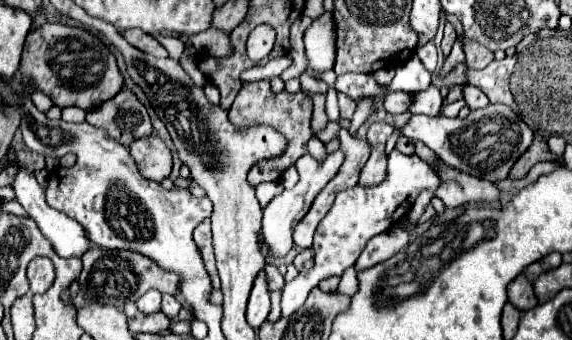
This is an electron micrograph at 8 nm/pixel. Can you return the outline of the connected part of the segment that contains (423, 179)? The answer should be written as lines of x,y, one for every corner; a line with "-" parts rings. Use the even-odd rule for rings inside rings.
395,148
389,154
389,166
387,166
387,180
379,186
353,186
351,190
343,190
337,194
331,210
327,216
319,222
315,230
315,266
311,270
303,270
295,280
287,282
281,292
281,316
289,318
297,310
303,308
307,294
327,276
341,276
345,268
353,266
359,258
365,244
381,234
387,232
395,222
399,222
413,206
415,198
423,190
435,190
439,188
441,180
439,174
431,164
415,156
403,156
403,152
395,152

